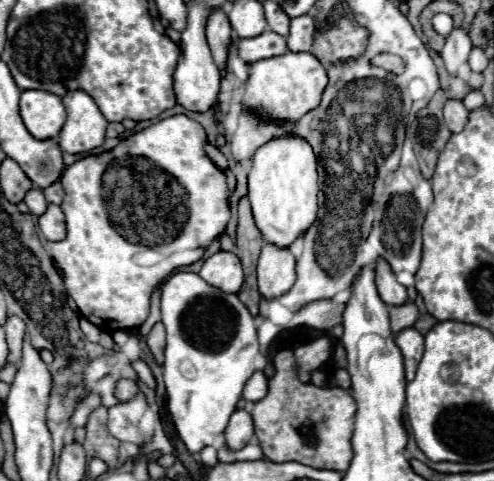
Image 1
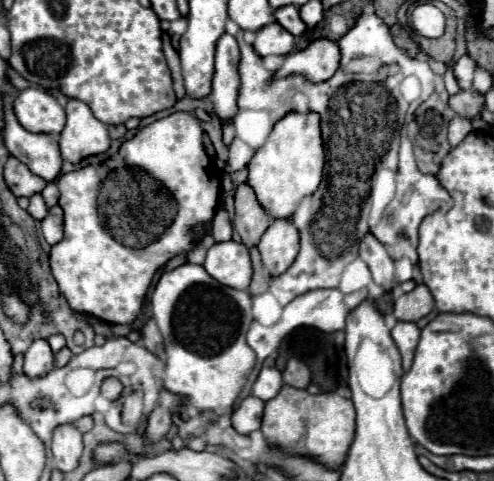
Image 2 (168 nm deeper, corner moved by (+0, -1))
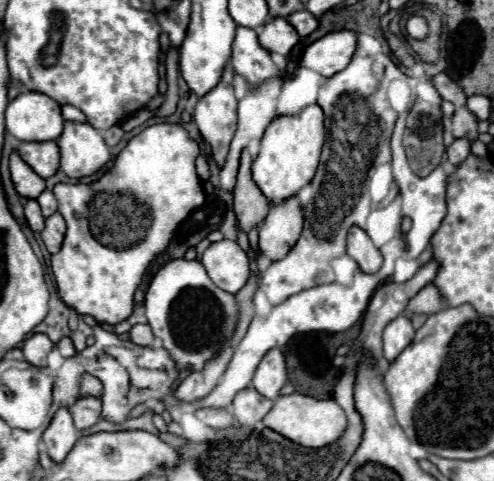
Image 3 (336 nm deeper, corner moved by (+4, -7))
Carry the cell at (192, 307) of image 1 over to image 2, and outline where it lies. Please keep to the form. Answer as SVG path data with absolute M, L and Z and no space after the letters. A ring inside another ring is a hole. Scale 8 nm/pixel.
M184 263L184 265L176 267L176 269L172 269L172 271L168 271L168 273L164 273L164 275L160 277L160 281L158 281L156 287L154 287L150 305L152 305L152 313L154 313L154 319L156 319L156 323L158 323L158 329L160 329L162 337L164 337L164 345L166 345L166 379L164 379L164 387L166 387L170 393L176 393L178 397L182 397L184 403L186 403L188 407L194 407L198 413L202 413L202 411L212 411L212 413L216 413L216 415L230 415L230 413L232 413L232 407L234 407L234 403L236 403L236 399L238 399L238 395L240 395L242 389L244 389L244 381L248 379L248 373L252 371L252 365L256 365L256 353L252 353L250 345L246 343L246 333L248 333L248 329L250 329L250 323L254 321L254 319L252 319L252 297L250 297L250 293L248 293L248 291L238 291L238 289L230 289L230 287L220 285L216 279L212 279L212 277L206 273L206 269L204 269L202 265Z

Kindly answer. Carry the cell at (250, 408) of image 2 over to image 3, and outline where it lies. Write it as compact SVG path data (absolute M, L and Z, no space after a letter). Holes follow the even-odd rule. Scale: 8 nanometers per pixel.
M246 387L244 391L236 393L232 413L242 427L252 429L256 423L260 423L266 417L272 405L274 405L272 399L264 399L254 387Z

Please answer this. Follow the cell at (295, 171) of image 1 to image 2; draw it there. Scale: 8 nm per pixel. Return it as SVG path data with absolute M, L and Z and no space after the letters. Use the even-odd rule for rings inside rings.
M288 113L280 119L266 143L254 153L248 165L248 185L272 219L290 219L306 195L312 195L322 181L324 149L320 137L320 117L316 113Z

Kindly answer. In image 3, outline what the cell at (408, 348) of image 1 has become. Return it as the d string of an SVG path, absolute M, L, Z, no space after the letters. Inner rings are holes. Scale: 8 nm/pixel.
M400 315L398 319L390 321L388 327L384 329L384 357L388 361L394 361L398 357L398 353L408 347L408 343L412 343L414 339L414 327L410 323L408 317Z

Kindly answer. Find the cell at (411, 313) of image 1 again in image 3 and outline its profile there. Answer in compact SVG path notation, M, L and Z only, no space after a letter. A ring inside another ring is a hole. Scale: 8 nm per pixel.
M434 283L426 285L416 297L410 299L408 303L408 311L412 313L426 313L426 315L432 315L432 313L438 313L446 307L446 299L440 295L438 287Z

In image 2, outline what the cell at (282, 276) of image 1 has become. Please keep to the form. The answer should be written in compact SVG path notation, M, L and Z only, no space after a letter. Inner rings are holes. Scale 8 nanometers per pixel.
M292 219L272 221L258 243L258 251L262 255L264 269L272 277L286 273L298 255L298 231Z

